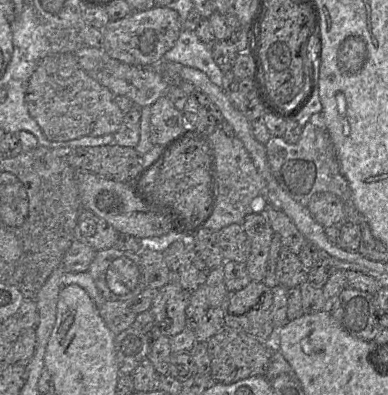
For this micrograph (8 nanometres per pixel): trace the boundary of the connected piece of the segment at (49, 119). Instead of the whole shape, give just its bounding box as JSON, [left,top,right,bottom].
[25,53,123,142]

